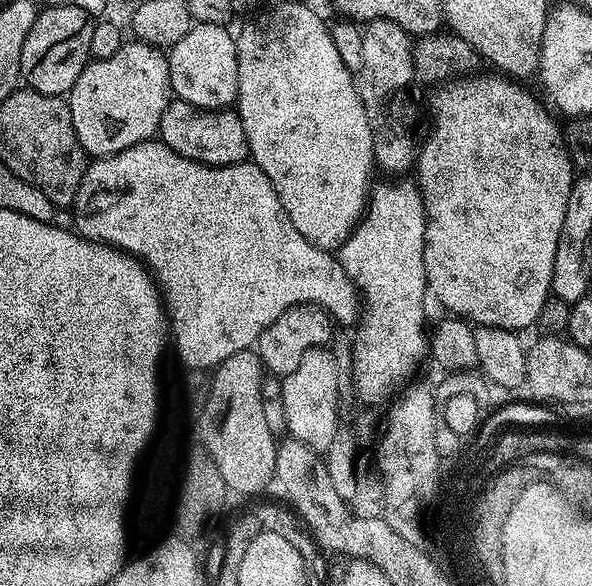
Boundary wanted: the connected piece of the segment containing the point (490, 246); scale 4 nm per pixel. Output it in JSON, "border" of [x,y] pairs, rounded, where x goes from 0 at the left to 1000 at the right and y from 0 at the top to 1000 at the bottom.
{"border":[[[809,130],[796,131],[792,137],[777,137],[769,143],[758,145],[752,157],[750,167],[757,172],[757,181],[750,181],[743,188],[743,196],[736,201],[736,217],[730,222],[730,230],[723,235],[723,244],[715,244],[713,254],[706,263],[706,287],[709,304],[706,302],[706,314],[711,321],[711,329],[716,334],[716,355],[723,363],[723,381],[720,382],[720,396],[716,398],[716,461],[723,466],[723,495],[752,522],[758,538],[782,543],[806,558],[833,556],[834,560],[855,561],[870,567],[883,567],[890,556],[904,558],[910,546],[910,534],[916,532],[916,522],[922,519],[926,509],[932,502],[932,466],[936,464],[936,430],[943,430],[943,403],[949,396],[949,382],[956,375],[956,355],[963,341],[963,328],[966,326],[966,314],[970,309],[970,285],[966,282],[966,270],[959,265],[959,244],[956,241],[954,224],[949,215],[944,215],[936,203],[926,196],[927,183],[910,174],[902,162],[892,154],[883,154],[880,142],[872,137],[860,137],[851,130],[836,130],[838,133],[807,133]]]}

